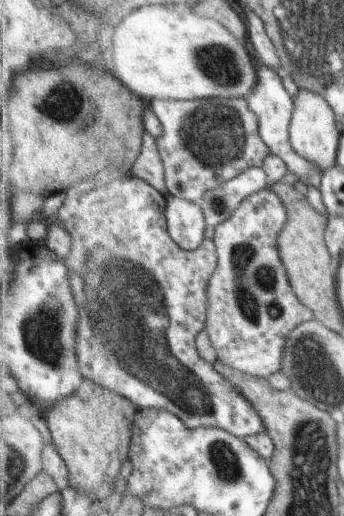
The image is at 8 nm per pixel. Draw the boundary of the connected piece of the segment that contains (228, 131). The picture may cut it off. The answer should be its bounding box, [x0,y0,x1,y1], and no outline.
[149,98,270,203]

